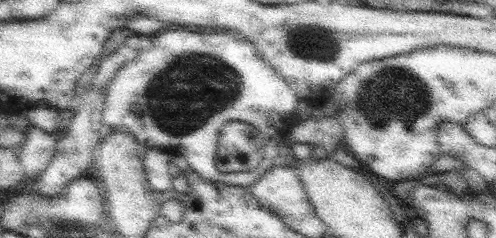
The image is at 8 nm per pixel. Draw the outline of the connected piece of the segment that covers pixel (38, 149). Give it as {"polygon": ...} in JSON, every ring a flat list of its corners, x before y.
{"polygon":[[30,124,28,136,20,146,18,154,28,180,34,182,42,176,42,172,54,158,56,144,58,144,58,134,48,134,46,130,40,130,38,126]]}

